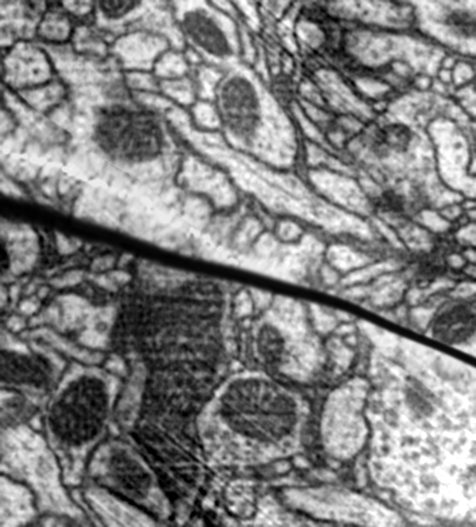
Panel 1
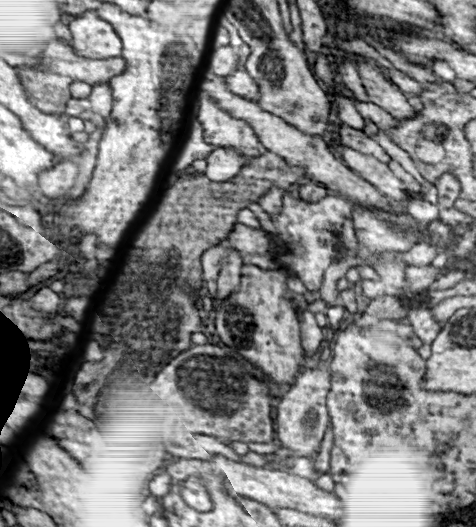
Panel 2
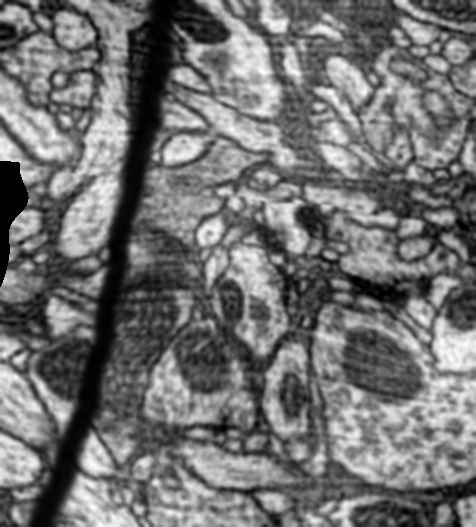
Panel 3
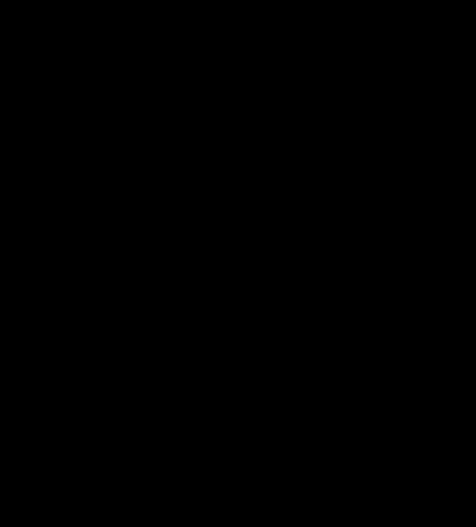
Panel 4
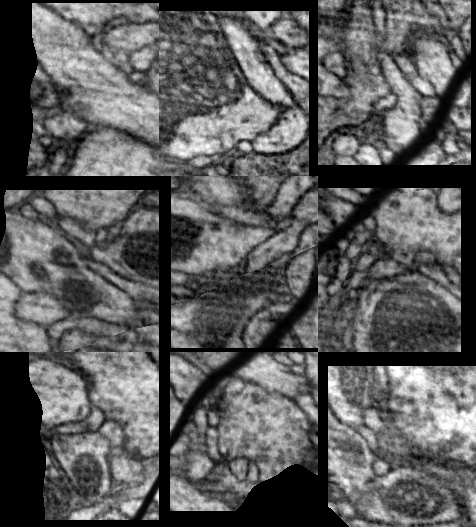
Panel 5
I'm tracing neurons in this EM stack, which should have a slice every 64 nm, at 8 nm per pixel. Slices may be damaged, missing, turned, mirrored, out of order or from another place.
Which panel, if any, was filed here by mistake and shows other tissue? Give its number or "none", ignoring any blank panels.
none

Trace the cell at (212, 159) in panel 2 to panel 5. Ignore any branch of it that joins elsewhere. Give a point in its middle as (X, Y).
(292, 129)

